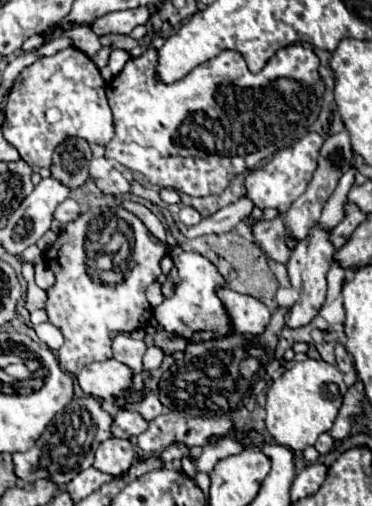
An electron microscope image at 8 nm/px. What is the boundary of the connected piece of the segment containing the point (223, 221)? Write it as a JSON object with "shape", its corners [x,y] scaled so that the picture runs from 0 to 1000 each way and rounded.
{"shape":[[[656,389],[656,393],[645,393],[645,397],[624,401],[624,405],[613,405],[613,409],[591,413],[591,417],[581,417],[575,425],[543,433],[543,441],[527,445],[527,449],[500,449],[489,437],[468,437],[468,441],[473,441],[478,457],[484,457],[495,468],[505,468],[505,472],[522,472],[522,468],[538,468],[538,464],[554,464],[554,460],[613,460],[613,457],[624,457],[651,433],[672,429],[677,413],[683,413],[683,401]]]}

